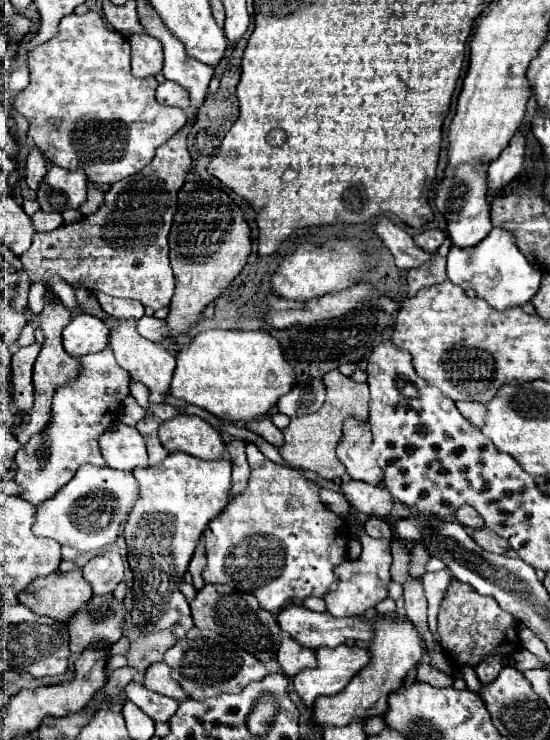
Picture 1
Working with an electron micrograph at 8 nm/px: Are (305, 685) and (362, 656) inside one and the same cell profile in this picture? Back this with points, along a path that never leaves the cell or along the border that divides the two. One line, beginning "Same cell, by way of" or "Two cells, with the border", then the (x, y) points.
Same cell, by way of (314, 687), (327, 679), (350, 665)

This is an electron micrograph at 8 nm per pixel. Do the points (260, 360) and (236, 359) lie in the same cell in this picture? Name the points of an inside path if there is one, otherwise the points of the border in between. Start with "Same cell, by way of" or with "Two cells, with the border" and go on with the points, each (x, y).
Same cell, by way of (247, 359)

